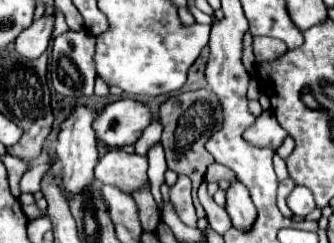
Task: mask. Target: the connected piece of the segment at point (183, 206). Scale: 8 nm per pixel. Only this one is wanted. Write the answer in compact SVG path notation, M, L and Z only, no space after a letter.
M178 176L176 184L170 186L170 202L182 222L194 222L196 224L196 212L190 198L190 178Z

